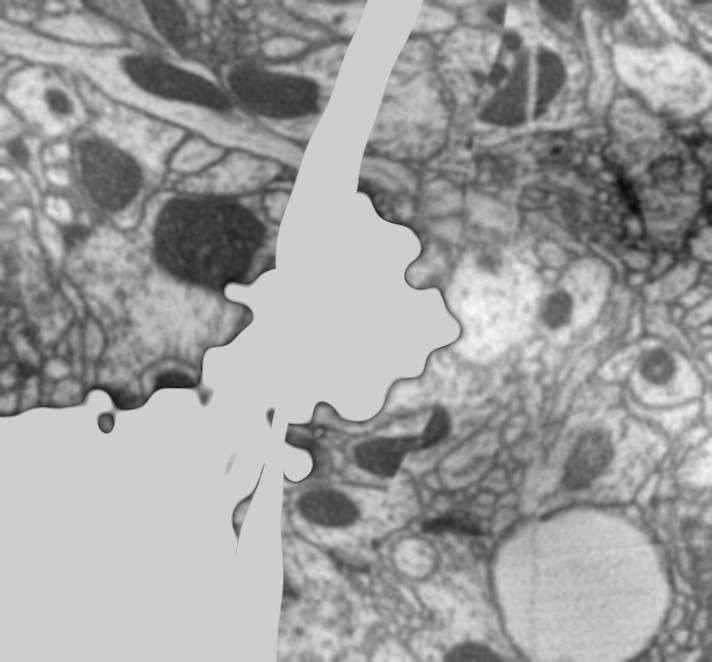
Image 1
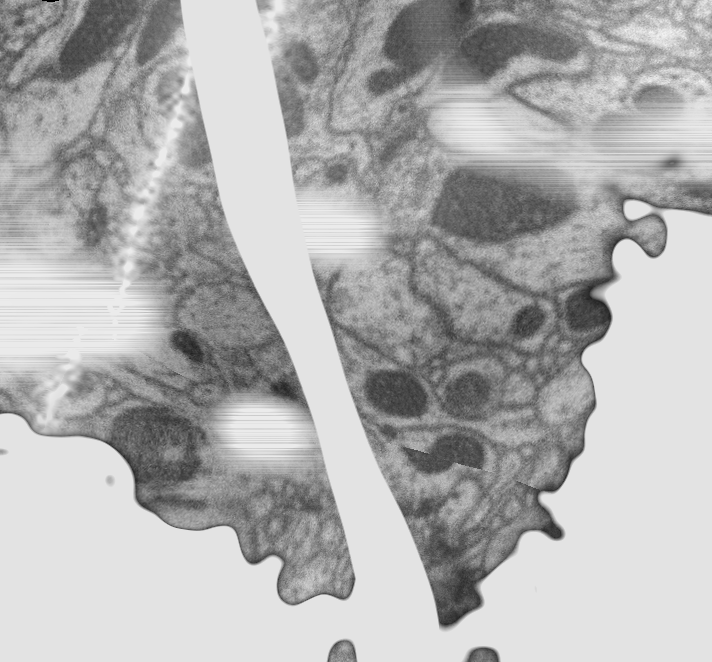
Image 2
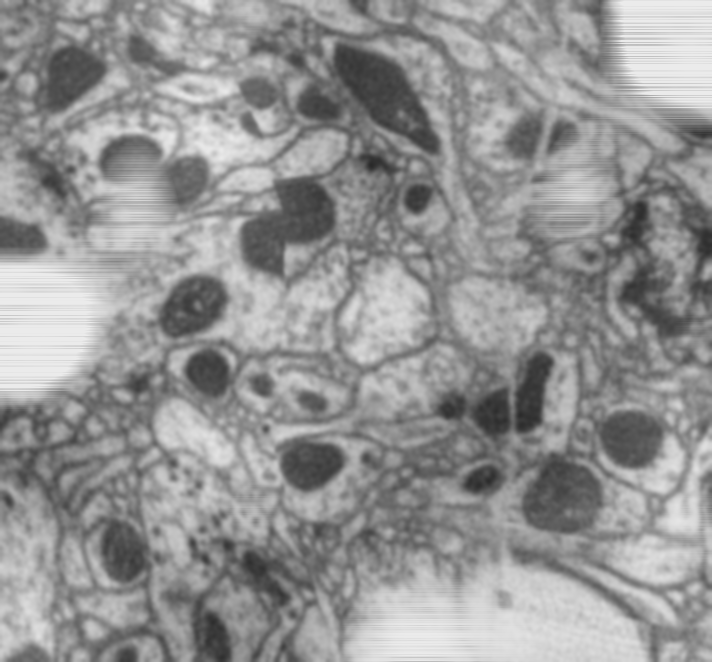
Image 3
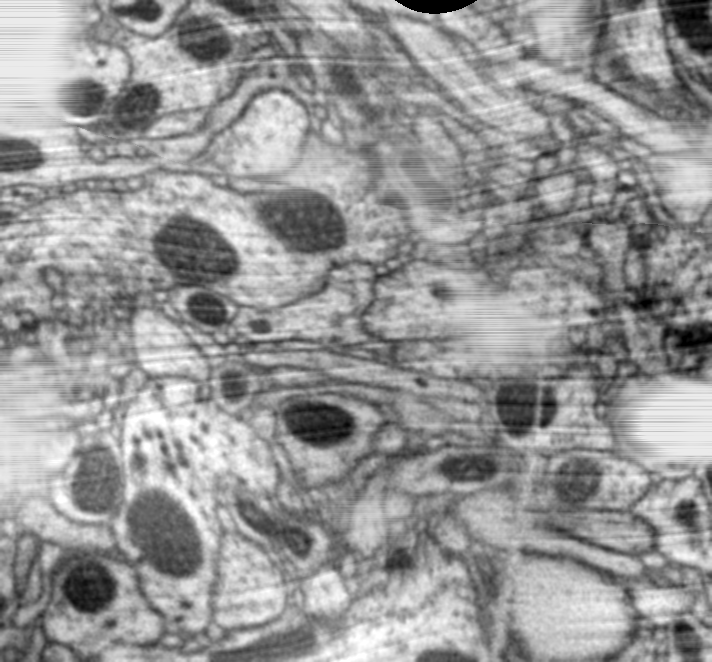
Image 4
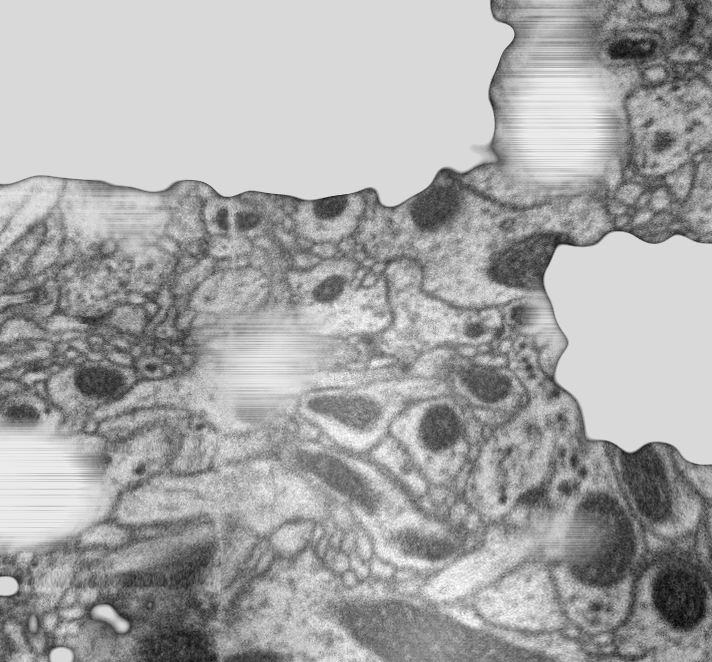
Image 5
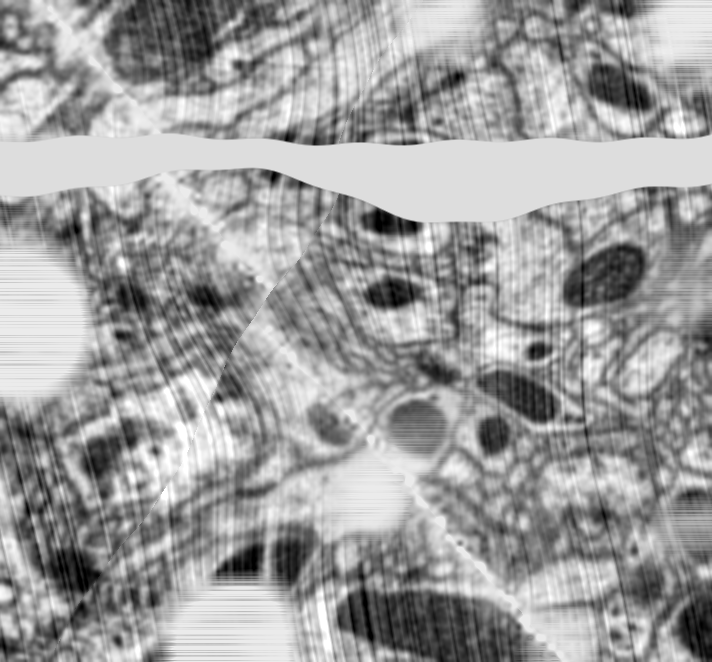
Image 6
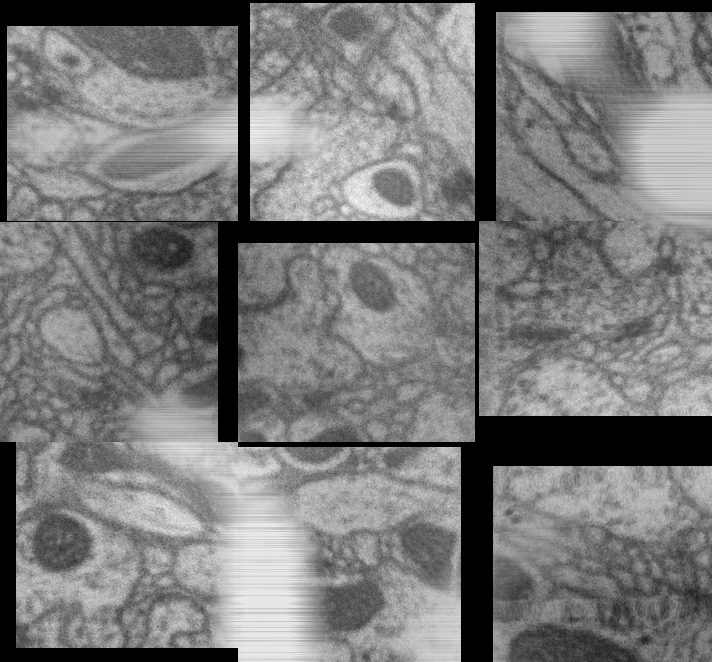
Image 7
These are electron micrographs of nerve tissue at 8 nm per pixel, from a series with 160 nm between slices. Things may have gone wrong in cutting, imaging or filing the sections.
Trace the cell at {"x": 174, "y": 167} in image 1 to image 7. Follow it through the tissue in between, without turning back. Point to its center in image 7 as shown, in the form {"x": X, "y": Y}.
{"x": 56, "y": 185}

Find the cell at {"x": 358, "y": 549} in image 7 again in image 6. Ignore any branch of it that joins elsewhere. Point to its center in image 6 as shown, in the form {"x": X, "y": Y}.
{"x": 349, "y": 557}

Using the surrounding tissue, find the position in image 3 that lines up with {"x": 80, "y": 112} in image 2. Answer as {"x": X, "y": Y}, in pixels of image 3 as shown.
{"x": 677, "y": 154}

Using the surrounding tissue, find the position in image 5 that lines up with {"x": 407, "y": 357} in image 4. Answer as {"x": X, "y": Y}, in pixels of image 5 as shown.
{"x": 356, "y": 359}

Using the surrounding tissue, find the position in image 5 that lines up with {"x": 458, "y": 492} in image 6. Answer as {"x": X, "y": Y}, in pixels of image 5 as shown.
{"x": 409, "y": 478}

